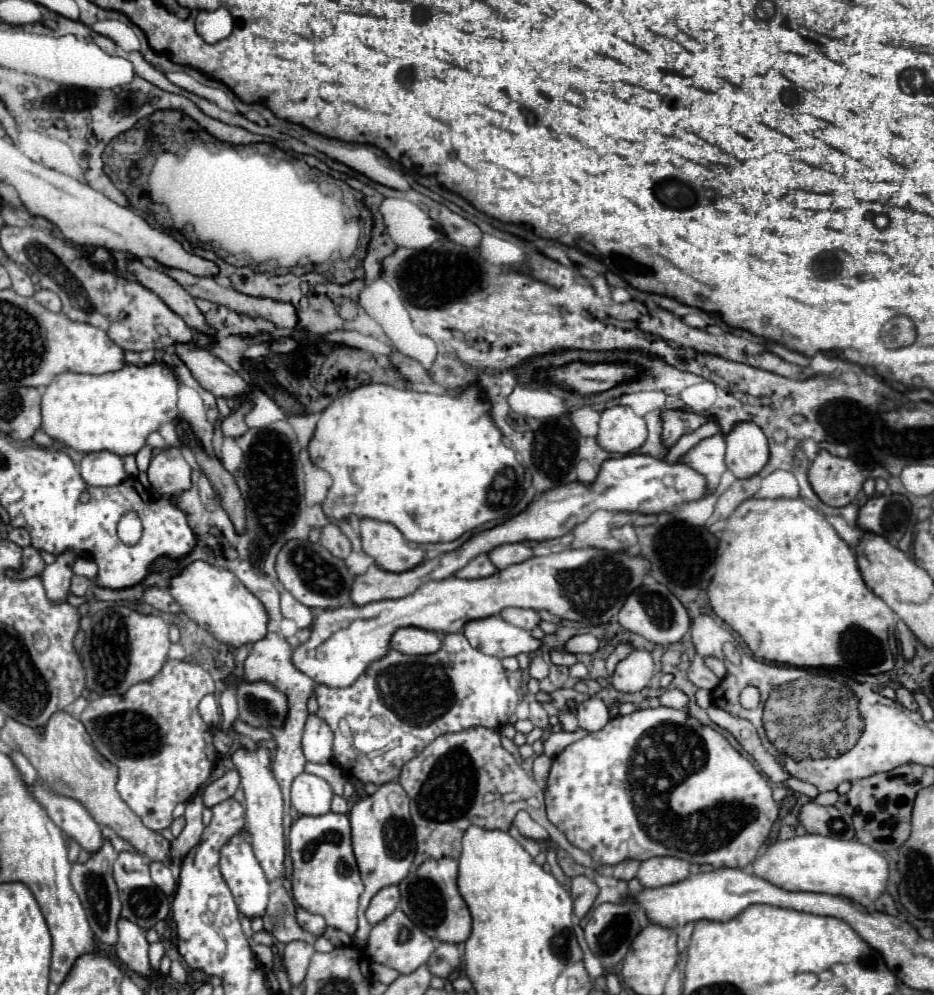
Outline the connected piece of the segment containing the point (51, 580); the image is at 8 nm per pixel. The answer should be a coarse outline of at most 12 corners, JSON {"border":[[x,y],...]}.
{"border":[[65,550],[47,564],[43,578],[47,598],[65,602],[73,576],[75,552]]}

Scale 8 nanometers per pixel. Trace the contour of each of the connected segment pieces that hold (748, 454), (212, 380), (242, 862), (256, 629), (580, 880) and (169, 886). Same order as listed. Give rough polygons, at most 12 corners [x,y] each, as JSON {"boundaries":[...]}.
{"boundaries":[[[755,422],[725,434],[727,468],[749,478],[767,464],[769,442]],[[175,344],[193,378],[215,396],[251,388],[205,348]],[[243,834],[221,850],[221,874],[243,916],[263,916],[271,884]],[[195,560],[169,578],[223,644],[267,634],[263,604],[229,570]],[[587,876],[571,880],[573,912],[583,918],[599,888]],[[151,862],[153,882],[165,894],[175,888],[169,866],[165,862]]]}

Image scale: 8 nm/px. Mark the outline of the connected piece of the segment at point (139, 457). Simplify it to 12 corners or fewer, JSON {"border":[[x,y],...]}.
{"border":[[143,448],[135,454],[139,472],[145,472],[151,460],[151,448]]}

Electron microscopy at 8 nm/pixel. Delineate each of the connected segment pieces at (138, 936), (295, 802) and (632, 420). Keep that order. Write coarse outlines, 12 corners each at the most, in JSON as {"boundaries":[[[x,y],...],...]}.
{"boundaries":[[[131,920],[117,922],[115,950],[131,972],[151,976],[145,932]],[[299,774],[291,786],[297,814],[329,812],[333,790],[327,780]],[[629,406],[601,412],[597,442],[631,454],[647,426]]]}

